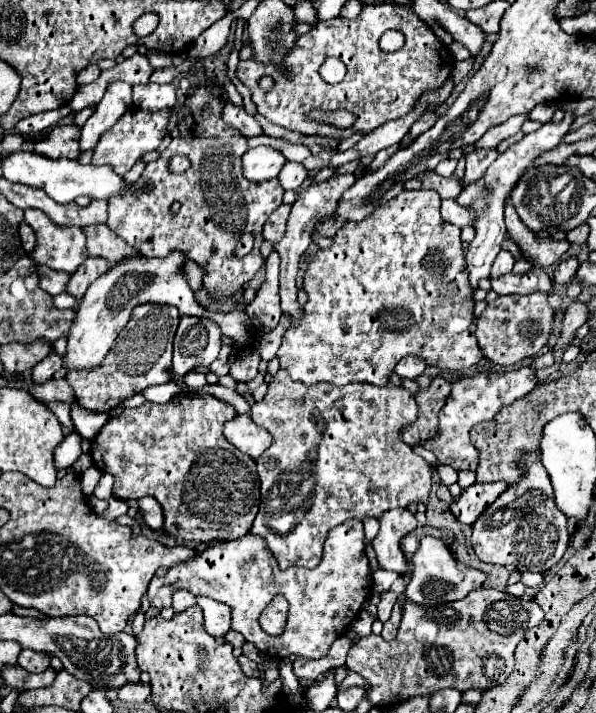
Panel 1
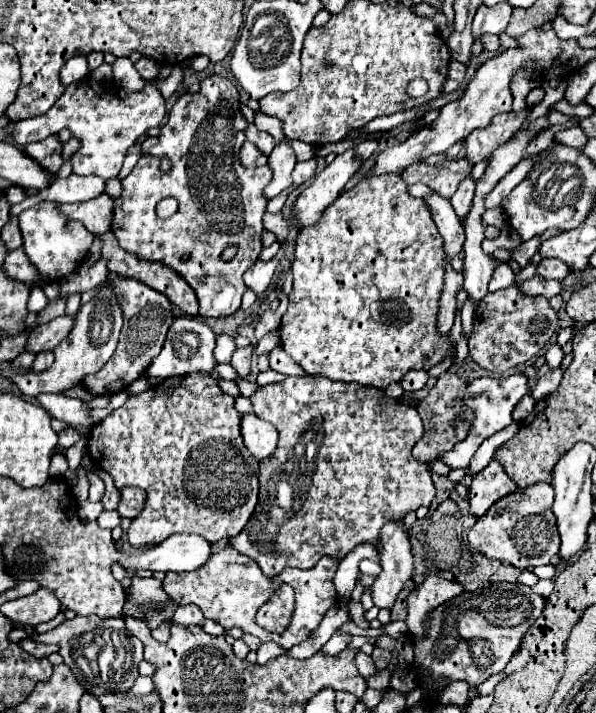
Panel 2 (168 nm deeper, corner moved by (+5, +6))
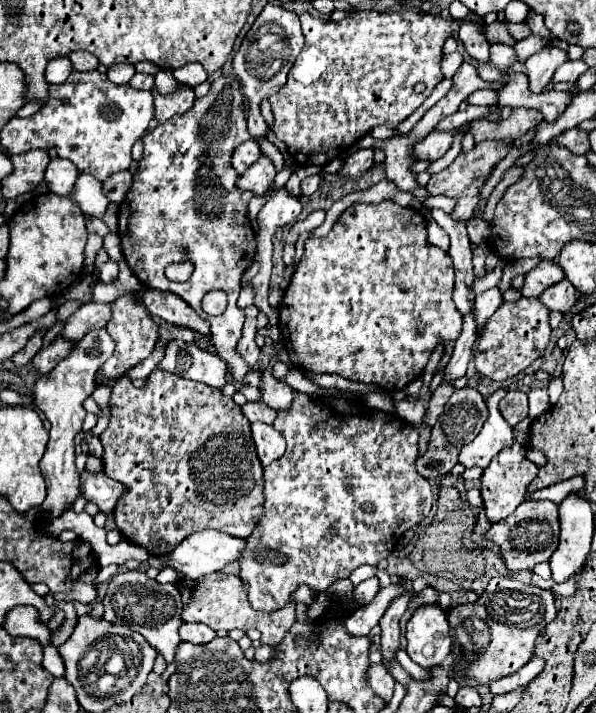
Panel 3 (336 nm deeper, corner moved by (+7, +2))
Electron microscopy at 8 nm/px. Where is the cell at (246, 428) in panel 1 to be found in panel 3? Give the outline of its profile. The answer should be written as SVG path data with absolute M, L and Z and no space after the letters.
M255 421L255 423L251 423L251 433L253 433L257 455L259 455L259 461L263 467L267 467L271 461L275 461L283 455L285 439L271 425Z

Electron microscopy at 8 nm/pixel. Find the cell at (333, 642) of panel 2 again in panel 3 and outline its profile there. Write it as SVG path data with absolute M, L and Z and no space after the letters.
M391 583L389 587L381 589L375 599L367 605L363 605L361 609L357 609L351 617L347 617L345 621L345 629L349 635L353 637L365 637L369 635L369 631L379 623L379 619L383 617L389 601L397 595L403 593L403 587L399 583Z

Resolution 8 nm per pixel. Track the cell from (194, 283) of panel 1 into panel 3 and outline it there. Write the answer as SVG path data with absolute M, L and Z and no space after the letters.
M141 289L141 297L145 299L143 303L147 303L147 311L151 311L151 315L157 315L173 325L183 325L189 329L195 329L203 335L209 335L209 323L205 319L201 319L189 303L185 303L183 299L179 299L179 295L171 293L171 291L159 291L159 289Z

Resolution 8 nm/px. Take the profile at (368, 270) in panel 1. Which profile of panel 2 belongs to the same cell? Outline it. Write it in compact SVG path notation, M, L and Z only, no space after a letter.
M401 175L361 179L333 201L315 225L303 227L297 237L295 281L289 293L289 309L279 327L281 347L309 375L323 375L333 381L355 381L377 389L401 381L411 369L429 371L451 351L449 337L437 333L443 273L443 239L425 201L407 193Z

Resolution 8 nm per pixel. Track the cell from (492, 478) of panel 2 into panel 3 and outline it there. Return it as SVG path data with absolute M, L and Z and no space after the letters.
M513 443L509 447L505 447L503 451L499 451L499 455L495 455L495 459L491 459L489 467L483 469L483 477L481 477L481 499L483 499L483 509L485 515L491 523L505 519L507 515L511 515L519 503L525 499L525 489L527 483L531 483L537 475L537 465L531 463L525 457L527 449L521 443Z

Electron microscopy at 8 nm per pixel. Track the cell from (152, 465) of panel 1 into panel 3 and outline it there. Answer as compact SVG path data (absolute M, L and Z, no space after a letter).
M153 371L147 379L147 385L143 385L143 387L133 387L131 379L127 379L127 377L117 379L113 385L111 407L113 407L113 413L111 413L109 427L99 435L99 439L103 445L105 475L111 479L117 479L119 483L123 483L127 487L127 495L119 501L119 505L115 507L115 513L113 513L115 523L127 541L131 541L139 547L145 547L149 551L149 555L163 555L167 551L173 551L185 537L189 537L195 531L217 529L217 531L223 531L223 533L239 537L239 539L247 539L247 535L251 535L255 523L259 521L259 515L263 513L263 467L257 459L255 445L251 439L251 423L247 421L247 417L241 413L241 407L235 405L235 401L231 397L225 397L219 389L215 389L211 385L187 381L179 375L171 375L165 371Z

